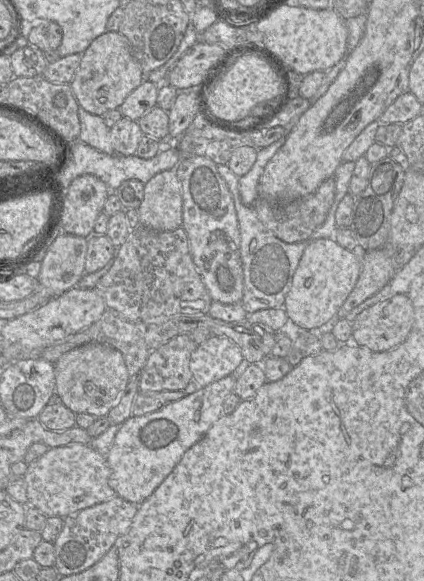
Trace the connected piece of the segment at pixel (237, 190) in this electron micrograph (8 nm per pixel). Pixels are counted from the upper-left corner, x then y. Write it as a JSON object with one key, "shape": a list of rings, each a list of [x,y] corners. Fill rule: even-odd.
{"shape":[[[281,138],[268,147],[258,149],[256,162],[250,171],[242,177],[235,175],[227,164],[217,165],[217,170],[225,180],[233,197],[238,218],[240,256],[244,276],[244,290],[241,305],[248,314],[263,309],[284,307],[285,297],[291,288],[293,275],[305,248],[315,239],[333,237],[337,229],[335,212],[342,198],[349,192],[349,183],[355,168],[355,162],[342,162],[336,169],[333,176],[335,179],[335,198],[324,223],[307,240],[296,243],[283,242],[262,224],[252,206],[258,198],[257,186],[265,166],[284,143],[285,138]]]}

